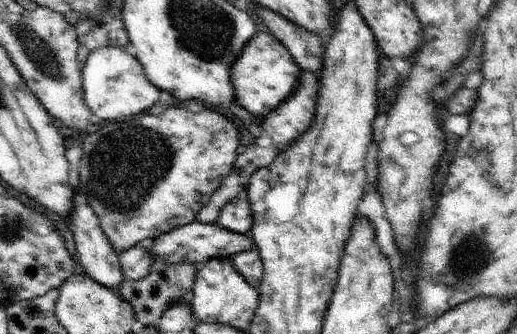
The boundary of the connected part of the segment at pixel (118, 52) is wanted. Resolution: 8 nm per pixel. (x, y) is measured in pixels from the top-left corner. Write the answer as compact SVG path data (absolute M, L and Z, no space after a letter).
M104 46L92 50L81 69L86 104L99 121L109 123L140 116L152 108L162 94L162 90L148 80L142 63L124 48Z

